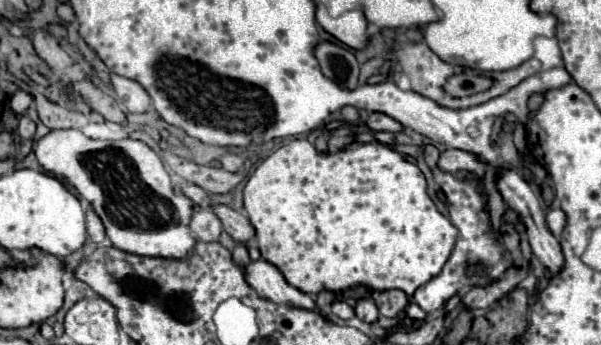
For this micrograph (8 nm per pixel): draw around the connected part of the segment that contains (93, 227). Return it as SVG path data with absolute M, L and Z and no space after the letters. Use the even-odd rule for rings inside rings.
M88 206L86 208L86 228L88 228L88 234L94 242L102 242L104 240L104 226L102 226L102 220L98 218L98 214Z

